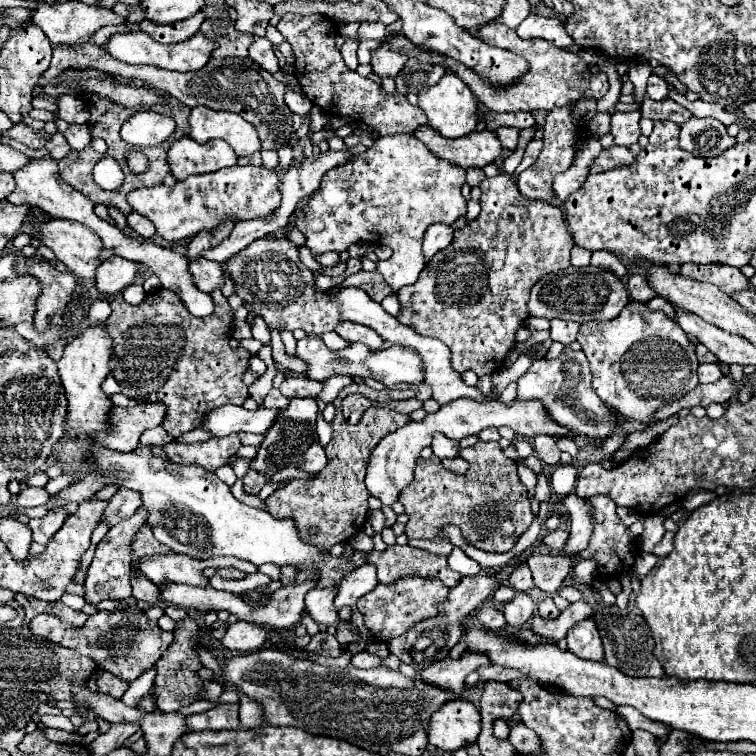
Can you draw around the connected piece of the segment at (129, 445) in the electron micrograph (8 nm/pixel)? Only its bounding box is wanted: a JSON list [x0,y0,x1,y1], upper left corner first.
[100,404,166,452]

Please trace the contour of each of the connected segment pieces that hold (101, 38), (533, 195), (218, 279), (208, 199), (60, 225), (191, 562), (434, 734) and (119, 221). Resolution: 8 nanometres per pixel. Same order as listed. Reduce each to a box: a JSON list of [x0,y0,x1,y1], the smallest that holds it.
[[90,24,130,46],[518,108,584,200],[188,258,224,292],[126,166,280,242],[36,218,102,280],[140,554,258,586],[428,700,482,752],[108,206,146,242]]

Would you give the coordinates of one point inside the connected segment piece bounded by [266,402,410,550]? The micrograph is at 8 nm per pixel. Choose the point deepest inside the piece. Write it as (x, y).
(336, 501)

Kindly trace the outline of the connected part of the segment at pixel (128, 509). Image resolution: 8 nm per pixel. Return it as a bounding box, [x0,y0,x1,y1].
[100,490,140,528]

